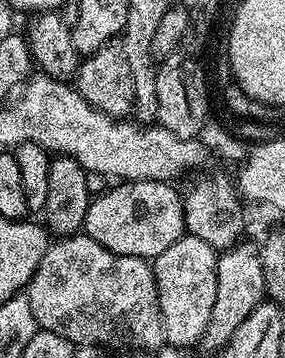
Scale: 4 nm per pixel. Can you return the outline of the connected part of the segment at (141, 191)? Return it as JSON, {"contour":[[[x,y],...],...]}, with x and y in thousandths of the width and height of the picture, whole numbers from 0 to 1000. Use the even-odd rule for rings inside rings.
{"contour":[[[474,500],[414,508],[330,542],[298,598],[295,654],[347,673],[361,696],[389,696],[389,707],[526,729],[551,723],[572,696],[600,696],[653,654],[642,545],[607,522],[618,520],[604,508]]]}

